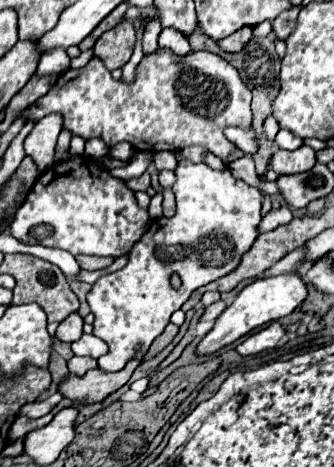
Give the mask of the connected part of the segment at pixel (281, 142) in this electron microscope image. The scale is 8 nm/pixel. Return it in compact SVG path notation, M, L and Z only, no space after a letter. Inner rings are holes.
M280 130L274 142L278 144L278 148L284 148L284 150L296 150L304 144L304 140L298 138L298 136L292 136L290 130Z

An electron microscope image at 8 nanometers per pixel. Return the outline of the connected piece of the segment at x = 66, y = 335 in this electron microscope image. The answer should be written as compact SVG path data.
M78 312L70 314L66 320L60 322L60 326L56 330L56 338L60 342L74 342L74 340L78 340L82 336L82 324L84 324L84 320L80 318Z

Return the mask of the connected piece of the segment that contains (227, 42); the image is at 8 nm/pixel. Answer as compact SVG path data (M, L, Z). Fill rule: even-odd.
M242 28L242 30L238 30L236 34L220 40L218 46L220 46L224 52L240 52L240 50L248 44L250 36L252 36L252 28Z

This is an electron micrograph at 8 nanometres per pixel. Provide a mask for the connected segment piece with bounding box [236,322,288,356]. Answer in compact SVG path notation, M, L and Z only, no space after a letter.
M272 322L270 326L262 328L260 332L256 334L250 334L248 338L244 338L236 350L238 354L242 356L252 356L252 354L258 354L262 350L272 350L272 348L278 348L278 346L284 346L288 342L288 334L286 330L280 326L280 322Z

